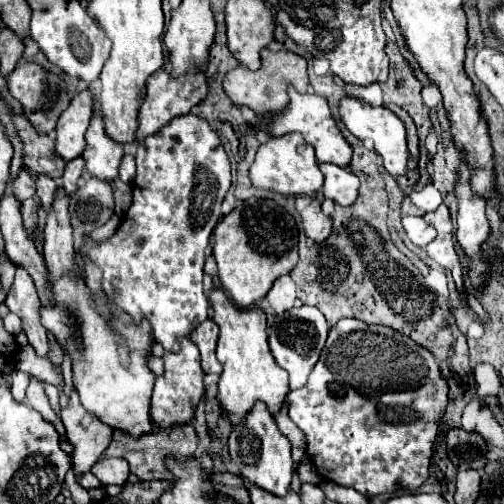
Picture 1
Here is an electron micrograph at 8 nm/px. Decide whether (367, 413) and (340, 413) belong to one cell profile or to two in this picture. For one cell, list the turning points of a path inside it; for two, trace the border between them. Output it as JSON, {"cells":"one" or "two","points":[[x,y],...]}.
{"cells":"one","points":[[353,415]]}

